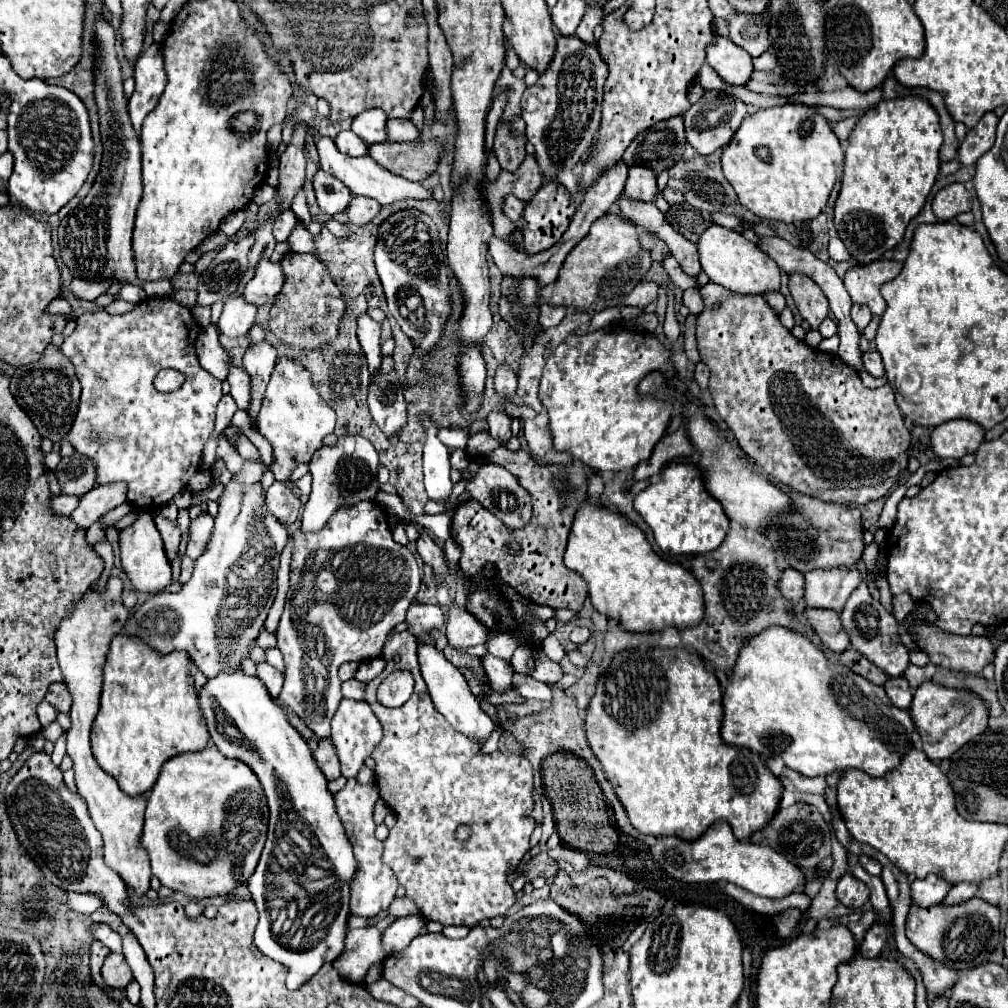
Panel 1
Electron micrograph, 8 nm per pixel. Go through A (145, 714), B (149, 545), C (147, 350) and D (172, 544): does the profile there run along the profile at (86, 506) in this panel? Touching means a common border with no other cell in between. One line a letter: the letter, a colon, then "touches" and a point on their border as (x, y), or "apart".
A: apart
B: apart
C: touches (116, 483)
D: apart

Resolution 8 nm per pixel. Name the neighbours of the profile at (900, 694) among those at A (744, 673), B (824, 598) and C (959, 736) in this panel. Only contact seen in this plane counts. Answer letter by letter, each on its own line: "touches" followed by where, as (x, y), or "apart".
A: touches (891, 701)
B: apart
C: touches (911, 700)

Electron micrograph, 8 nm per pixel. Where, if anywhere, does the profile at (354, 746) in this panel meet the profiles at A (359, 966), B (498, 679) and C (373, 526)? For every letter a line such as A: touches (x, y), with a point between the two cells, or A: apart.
A: apart
B: apart
C: touches (333, 717)

